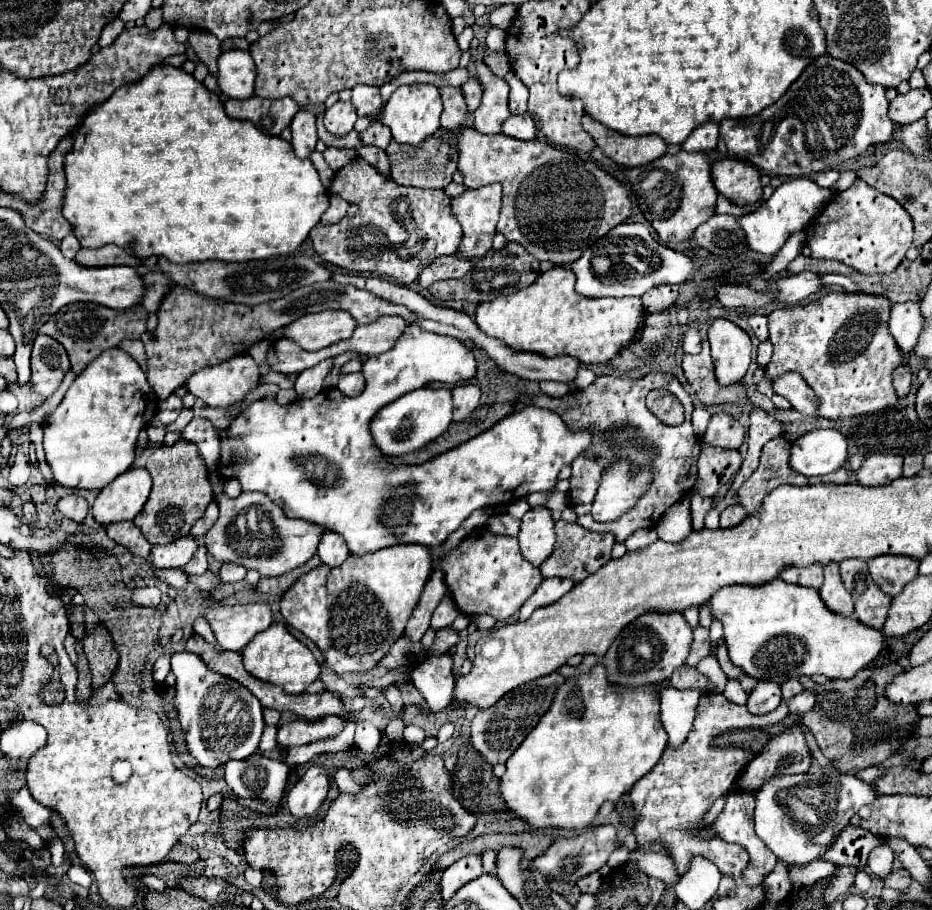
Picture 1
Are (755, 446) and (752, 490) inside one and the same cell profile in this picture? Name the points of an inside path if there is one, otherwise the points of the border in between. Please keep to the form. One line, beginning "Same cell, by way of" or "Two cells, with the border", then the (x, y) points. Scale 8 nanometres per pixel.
Two cells, with the border (737, 492), (743, 486), (743, 483), (746, 483), (747, 479), (759, 468), (761, 451), (765, 443), (768, 440), (781, 436)

